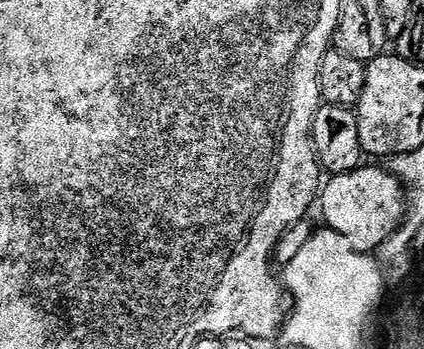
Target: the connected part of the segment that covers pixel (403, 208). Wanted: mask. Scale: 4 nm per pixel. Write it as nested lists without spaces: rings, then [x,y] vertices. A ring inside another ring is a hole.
[[[364,164],[348,173],[336,173],[331,182],[321,189],[323,217],[326,228],[337,231],[353,243],[353,247],[362,253],[374,254],[379,245],[397,232],[408,216],[408,197],[404,185],[386,168],[374,169]]]

